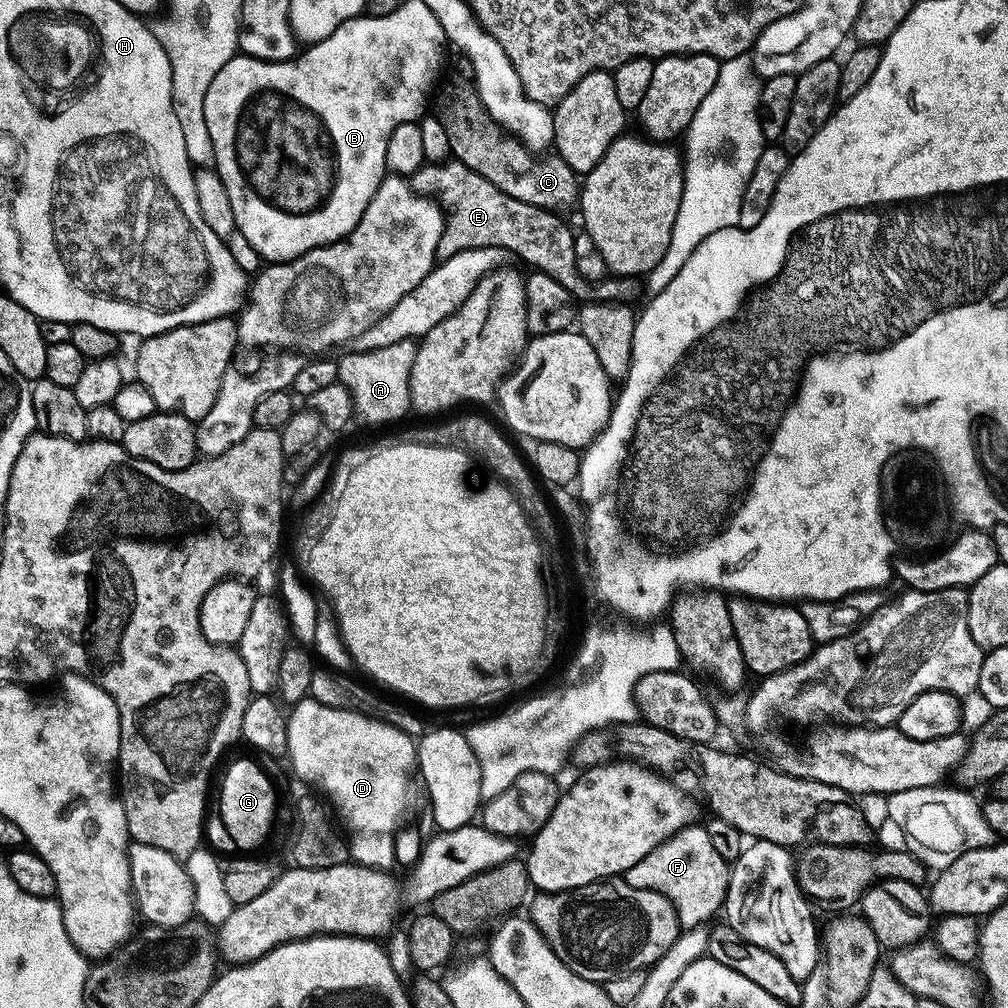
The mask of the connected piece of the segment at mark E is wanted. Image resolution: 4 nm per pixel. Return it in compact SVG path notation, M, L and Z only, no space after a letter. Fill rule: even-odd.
M449 158L443 162L425 163L412 173L410 182L415 190L434 197L444 210L444 229L438 238L437 261L454 258L462 250L479 248L503 248L505 253L521 256L535 271L550 274L554 282L566 286L573 300L587 302L594 300L593 291L597 285L578 270L574 262L573 229L568 229L567 219L545 208L530 206L530 202L518 202L510 194L502 194L494 182L486 182L482 174L474 174L470 166Z

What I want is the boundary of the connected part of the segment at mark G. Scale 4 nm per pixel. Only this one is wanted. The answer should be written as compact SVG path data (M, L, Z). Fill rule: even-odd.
M236 760L220 780L220 820L241 853L251 853L268 836L276 816L276 792L268 776L252 760Z

